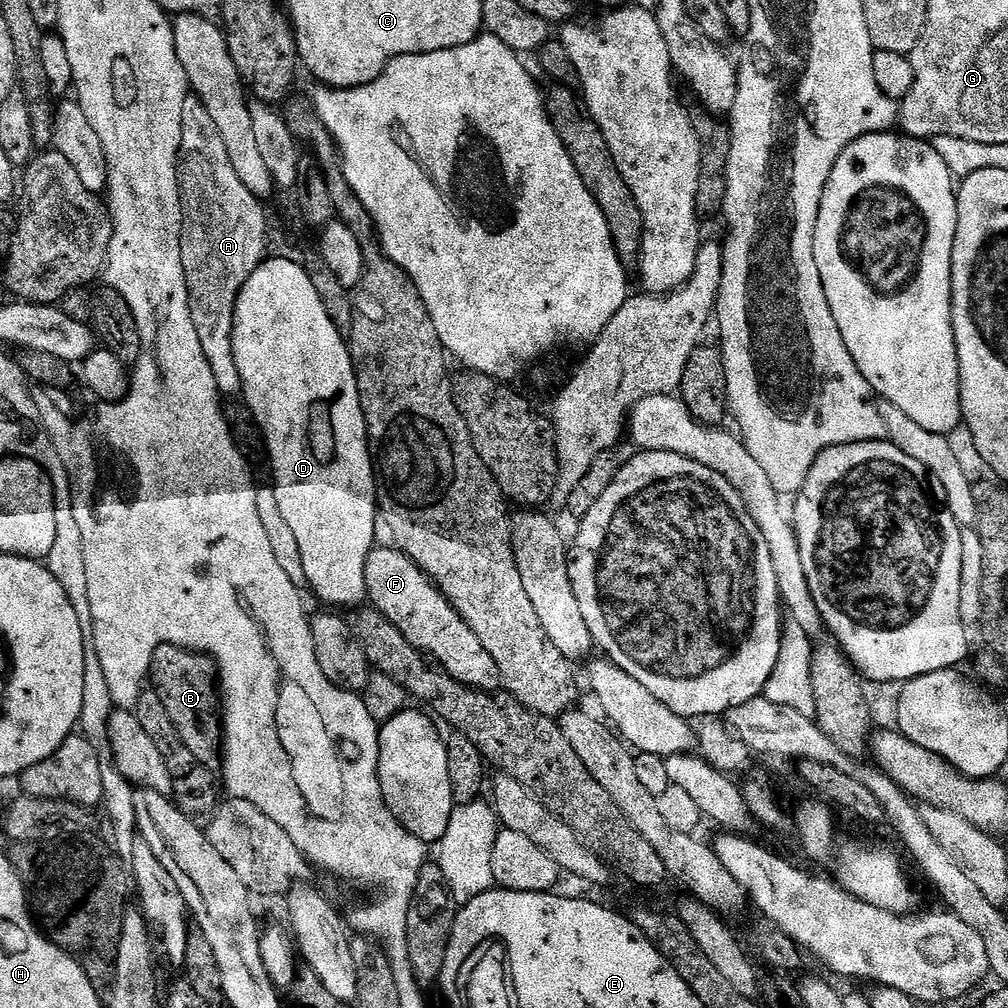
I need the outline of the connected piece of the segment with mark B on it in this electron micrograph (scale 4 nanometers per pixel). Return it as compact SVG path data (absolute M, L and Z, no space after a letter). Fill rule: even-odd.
M163 644L152 655L150 684L166 705L166 714L170 714L170 722L174 722L176 733L180 735L186 750L190 750L190 754L194 754L202 766L219 769L222 764L222 728L218 723L218 713L222 708L222 696L218 691L216 661L203 652L191 652L189 648L179 648L177 644Z

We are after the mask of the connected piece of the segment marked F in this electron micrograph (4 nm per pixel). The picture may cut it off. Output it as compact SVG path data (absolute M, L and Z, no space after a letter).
M395 546L380 547L373 547L365 560L367 603L383 614L417 652L427 654L458 682L481 692L495 693L502 684L500 671L486 646L478 642L478 634L466 626L451 602L405 552Z

